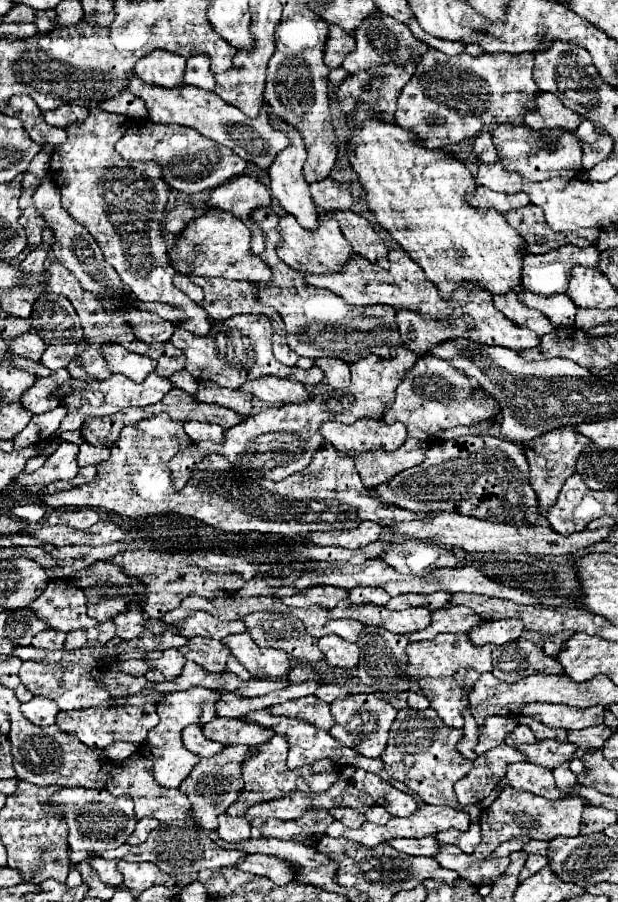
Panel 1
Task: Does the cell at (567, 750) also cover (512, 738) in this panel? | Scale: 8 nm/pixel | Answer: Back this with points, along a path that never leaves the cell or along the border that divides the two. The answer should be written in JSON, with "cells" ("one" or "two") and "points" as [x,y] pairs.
{"cells":"two","points":[[517,748],[518,746],[522,746],[522,744],[531,744],[535,743],[535,741],[538,740]]}

